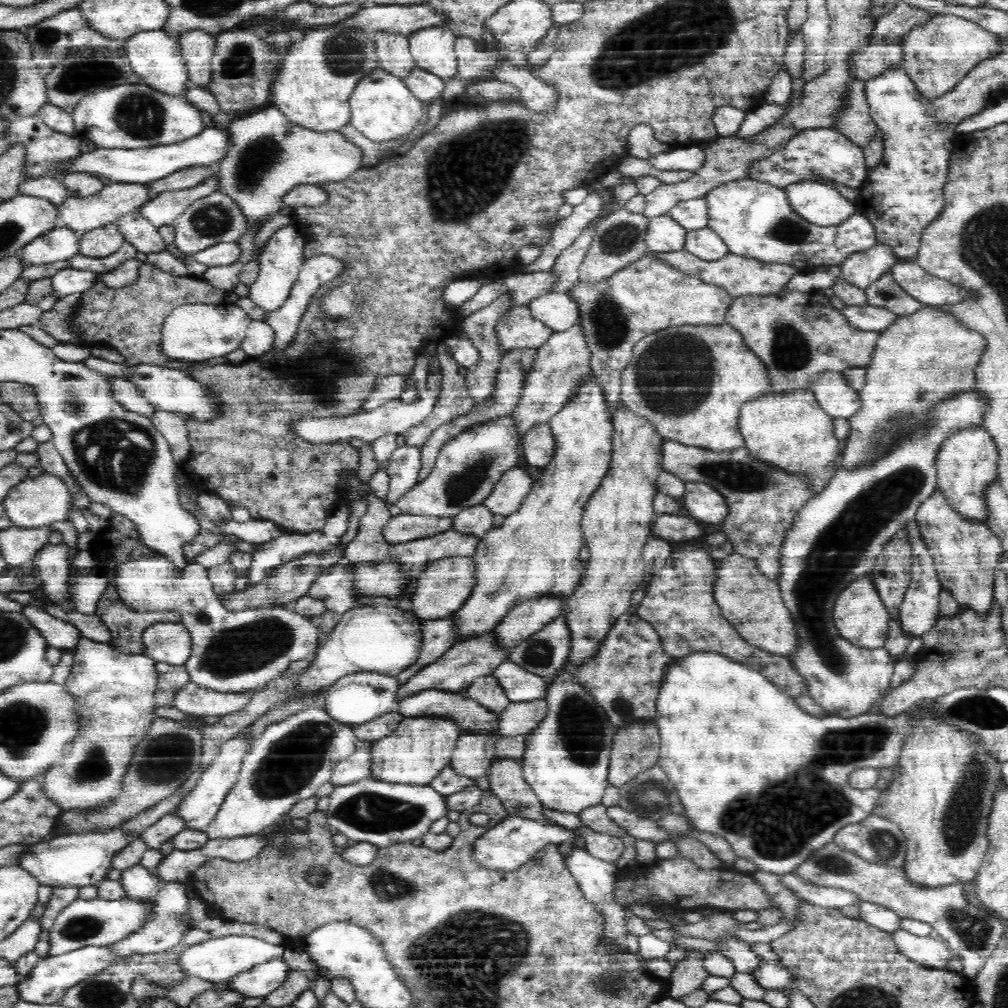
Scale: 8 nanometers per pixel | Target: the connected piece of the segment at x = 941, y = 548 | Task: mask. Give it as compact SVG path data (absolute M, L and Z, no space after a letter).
M939 488L919 505L919 510L912 519L917 522L928 551L933 554L937 578L940 579L943 590L948 591L962 607L986 618L995 598L996 566L1000 564L1004 552L1000 537L990 530L990 526L980 522L967 522L960 514L956 514L945 502L945 496Z

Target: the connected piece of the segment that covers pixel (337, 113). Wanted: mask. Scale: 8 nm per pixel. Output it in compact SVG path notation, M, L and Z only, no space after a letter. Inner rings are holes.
M324 25L305 32L305 36L289 45L287 52L279 61L278 74L271 86L270 100L278 107L284 116L294 124L304 128L328 130L344 128L350 123L351 108L349 98L359 83L372 72L380 69L380 63L375 51L372 34L364 29Z

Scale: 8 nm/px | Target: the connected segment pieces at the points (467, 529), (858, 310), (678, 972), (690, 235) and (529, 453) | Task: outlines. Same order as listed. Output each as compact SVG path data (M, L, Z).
M478 504L460 511L452 521L453 529L465 535L480 538L494 527L494 513L484 504Z
M847 306L842 308L842 314L847 317L856 329L880 332L896 320L896 314L884 307L876 306Z
M687 951L689 952L688 958L673 968L667 980L667 995L675 999L682 998L686 994L698 990L705 982L706 976L708 976L703 963L705 956L701 952Z
M708 227L695 231L687 230L683 250L704 261L716 261L729 253L720 236Z
M544 423L526 432L526 436L522 438L521 452L528 466L543 468L551 462L555 446L556 441L549 430L549 423Z

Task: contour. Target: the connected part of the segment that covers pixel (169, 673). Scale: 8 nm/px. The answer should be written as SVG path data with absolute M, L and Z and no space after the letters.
M156 663L156 672L155 708L168 708L174 704L176 694L190 681L190 673L183 665L172 666L168 663Z

